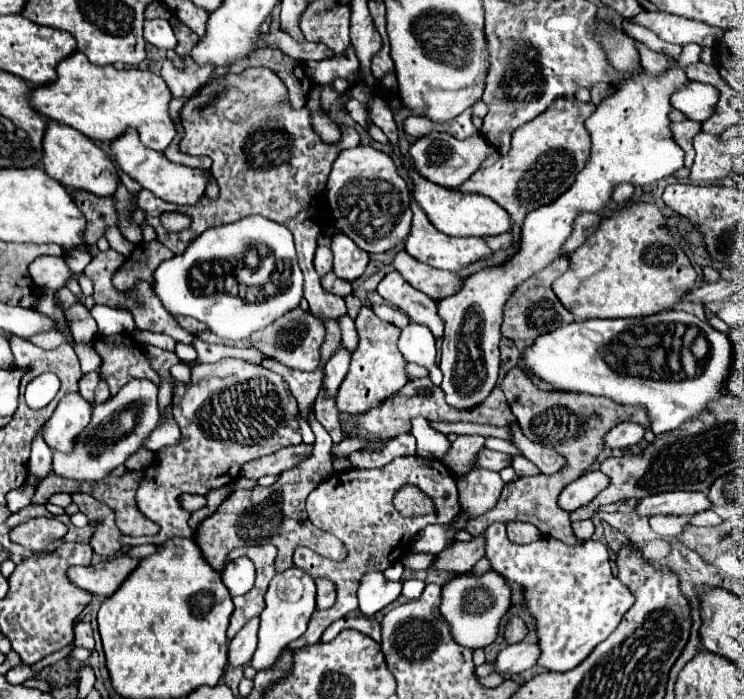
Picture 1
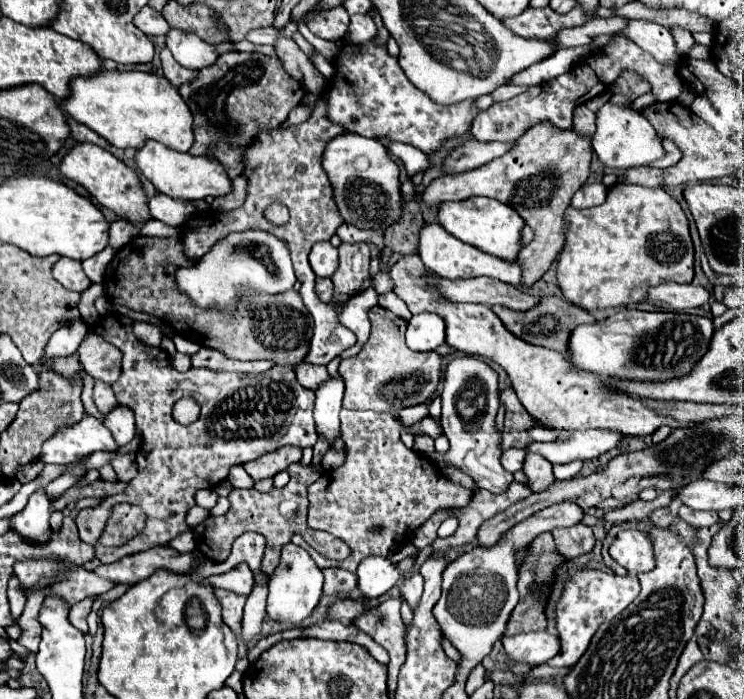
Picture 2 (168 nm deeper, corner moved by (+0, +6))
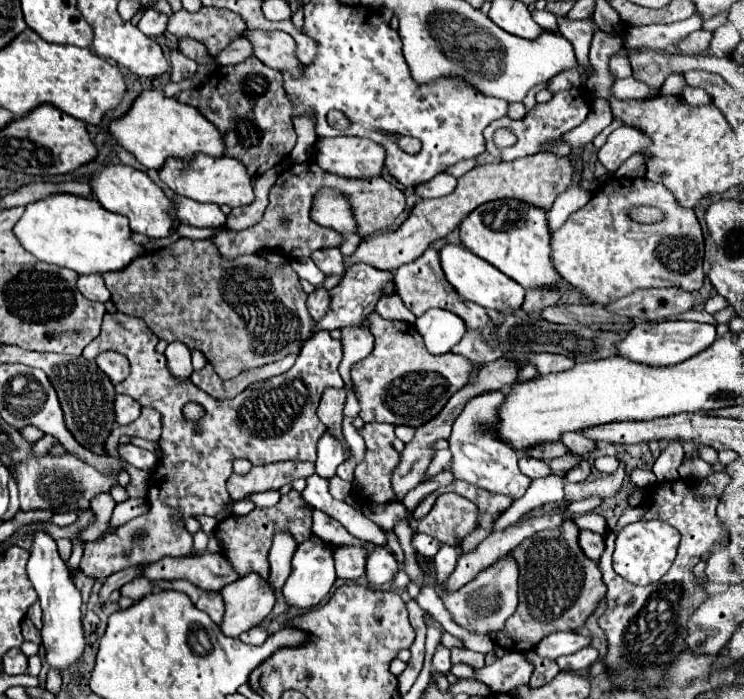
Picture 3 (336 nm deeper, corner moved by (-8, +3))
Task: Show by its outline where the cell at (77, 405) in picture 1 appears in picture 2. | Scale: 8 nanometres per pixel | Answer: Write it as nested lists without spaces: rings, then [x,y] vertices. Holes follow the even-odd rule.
[[[84,417],[72,427],[56,431],[42,447],[40,461],[68,465],[94,451],[120,451],[112,433],[94,417]]]

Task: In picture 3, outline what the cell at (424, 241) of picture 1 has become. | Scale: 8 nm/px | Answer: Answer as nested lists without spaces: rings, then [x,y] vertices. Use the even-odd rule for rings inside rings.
[[[444,244],[440,250],[440,264],[442,264],[446,280],[456,288],[456,292],[462,298],[466,298],[470,302],[476,302],[484,308],[494,308],[500,312],[510,312],[512,308],[520,308],[524,302],[526,290],[516,280],[510,280],[510,276],[502,274],[498,268],[494,268],[486,260],[478,258],[462,244]]]

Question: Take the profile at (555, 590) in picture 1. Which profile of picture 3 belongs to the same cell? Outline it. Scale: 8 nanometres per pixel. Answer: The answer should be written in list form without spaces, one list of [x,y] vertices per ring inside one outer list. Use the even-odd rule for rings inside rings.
[[[588,646],[588,648],[582,648],[576,654],[560,656],[556,662],[558,662],[560,670],[564,670],[564,672],[578,672],[578,670],[590,668],[596,660],[598,660],[598,650],[592,648],[592,646]]]

